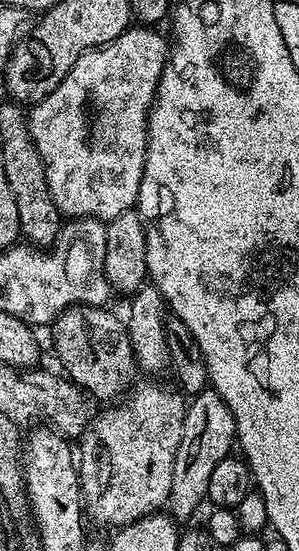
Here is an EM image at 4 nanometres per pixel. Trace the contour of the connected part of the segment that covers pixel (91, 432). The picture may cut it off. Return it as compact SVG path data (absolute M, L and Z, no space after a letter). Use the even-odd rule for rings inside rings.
M169 383L140 384L129 393L130 401L127 404L107 407L110 409L99 416L97 413L91 419L90 427L80 437L82 452L80 448L76 463L84 512L89 519L91 516L96 523L103 524L109 530L117 530L136 522L141 516L165 509L172 490L172 466L176 466L176 450L180 450L182 420L186 417L188 400L177 387Z

